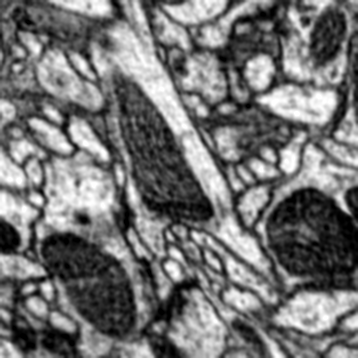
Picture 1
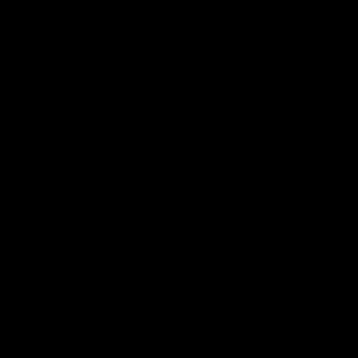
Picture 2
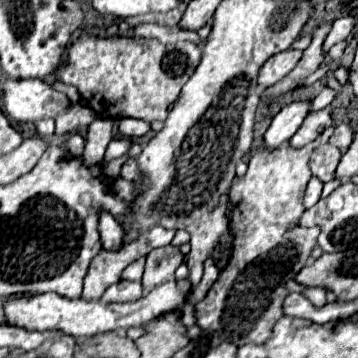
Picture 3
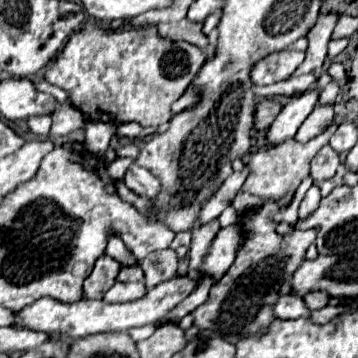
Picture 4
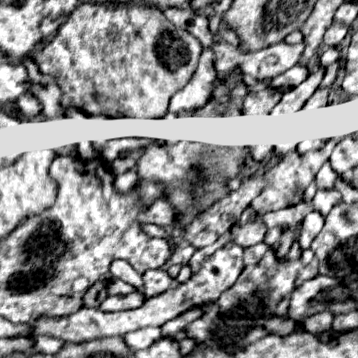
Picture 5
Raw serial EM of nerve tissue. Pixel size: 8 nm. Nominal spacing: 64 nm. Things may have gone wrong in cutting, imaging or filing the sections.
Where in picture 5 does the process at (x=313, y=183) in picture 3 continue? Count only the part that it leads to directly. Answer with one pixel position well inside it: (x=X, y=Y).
(x=311, y=227)

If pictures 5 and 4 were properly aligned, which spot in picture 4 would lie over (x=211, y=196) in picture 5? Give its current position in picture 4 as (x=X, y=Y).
(x=209, y=177)

